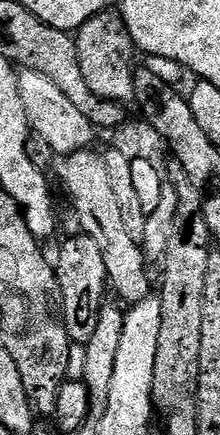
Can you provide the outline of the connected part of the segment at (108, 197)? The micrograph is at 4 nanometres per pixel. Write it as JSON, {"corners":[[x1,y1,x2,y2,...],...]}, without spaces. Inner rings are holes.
{"corners":[[87,148,79,149,77,153,67,154,63,158,64,170,60,173,60,181,68,192,68,201,72,204,73,211,76,212,76,221,80,224,79,232,94,239,94,243,98,243,98,248,102,251,102,263,106,263,106,275,111,292,116,292,121,297,119,298,121,302,128,301,129,306,137,305,150,293,147,269,149,266,146,264,141,242,134,240,126,231,126,222,122,219,122,211,118,208,118,195,114,195,114,187,110,184,110,171,106,171,104,158,99,152,97,154,92,152,91,148]]}

